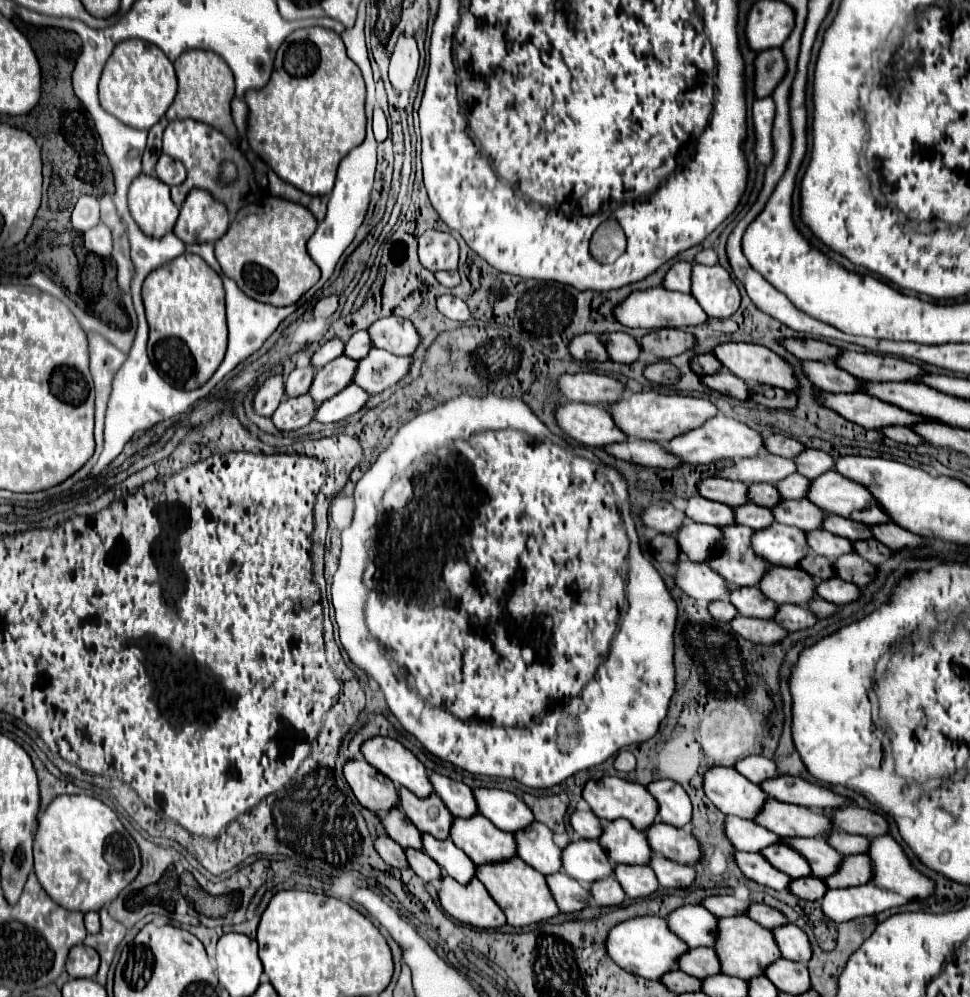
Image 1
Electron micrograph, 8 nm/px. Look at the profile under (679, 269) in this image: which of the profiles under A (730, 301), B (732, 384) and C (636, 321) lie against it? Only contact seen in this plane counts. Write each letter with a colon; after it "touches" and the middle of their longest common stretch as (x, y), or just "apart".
A: touches (691, 278)
B: apart
C: touches (676, 290)

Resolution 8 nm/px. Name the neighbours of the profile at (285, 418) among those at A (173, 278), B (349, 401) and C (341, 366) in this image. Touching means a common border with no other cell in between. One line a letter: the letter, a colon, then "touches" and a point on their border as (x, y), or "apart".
A: apart
B: touches (315, 412)
C: touches (313, 397)

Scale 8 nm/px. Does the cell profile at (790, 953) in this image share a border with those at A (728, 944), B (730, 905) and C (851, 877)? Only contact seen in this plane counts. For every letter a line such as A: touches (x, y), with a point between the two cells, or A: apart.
A: touches (777, 944)
B: apart
C: apart

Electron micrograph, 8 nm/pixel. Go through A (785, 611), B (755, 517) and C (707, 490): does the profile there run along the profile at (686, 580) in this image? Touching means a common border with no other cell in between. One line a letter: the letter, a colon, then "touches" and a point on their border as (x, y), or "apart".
A: apart
B: apart
C: apart

